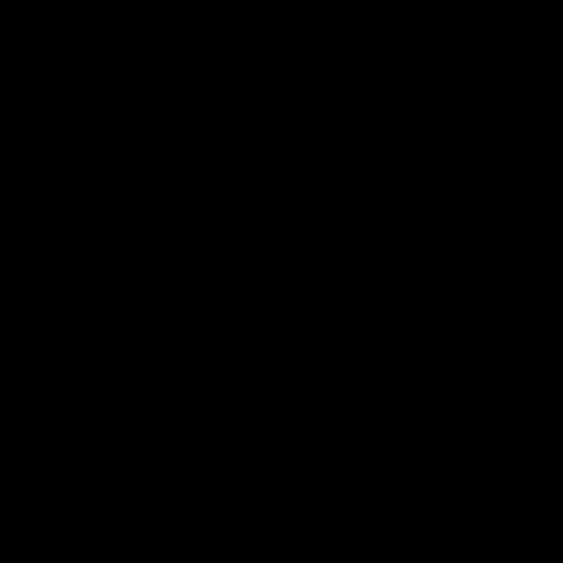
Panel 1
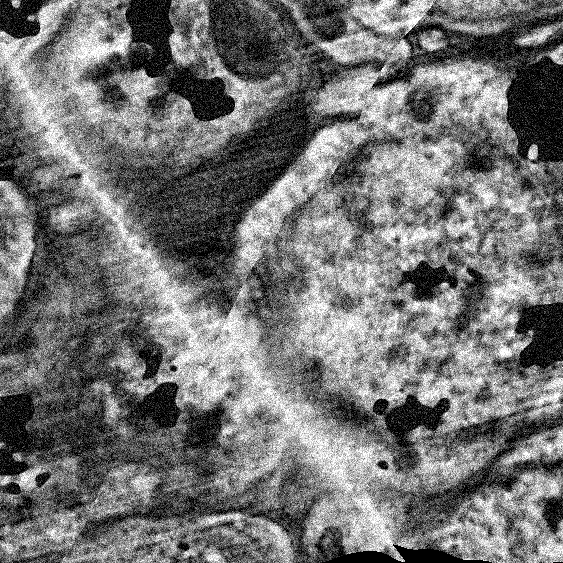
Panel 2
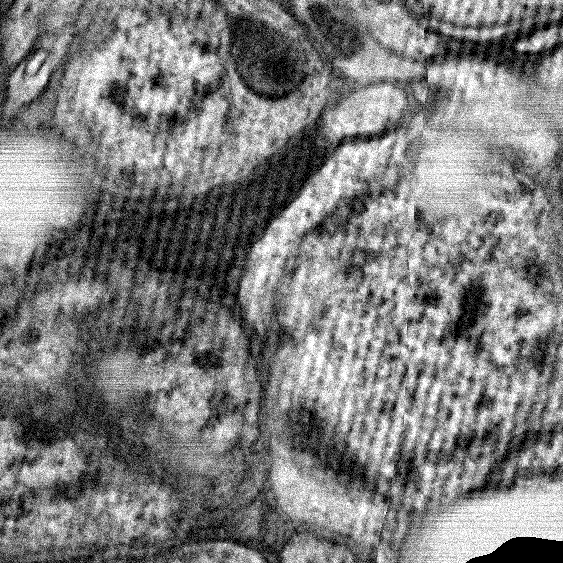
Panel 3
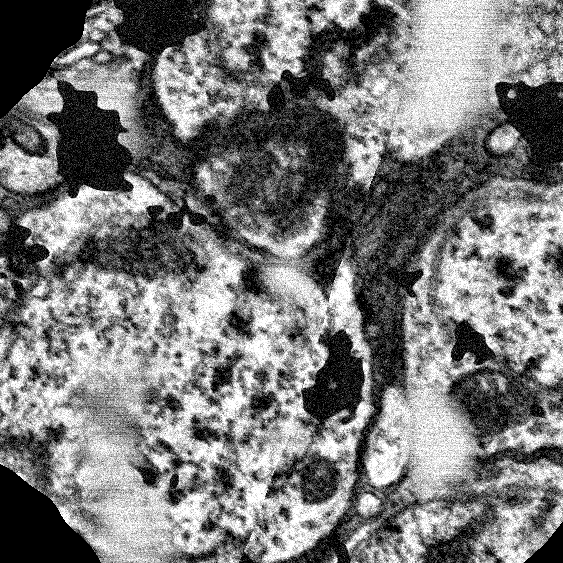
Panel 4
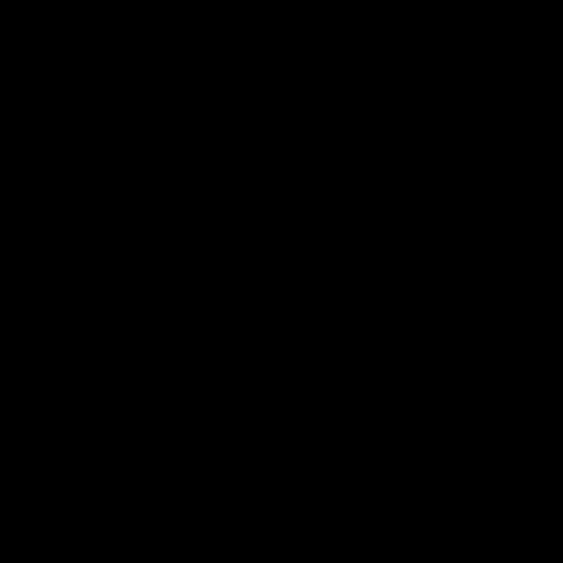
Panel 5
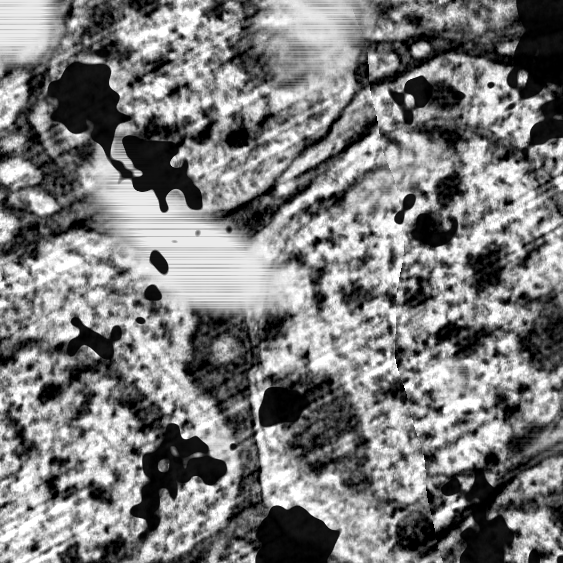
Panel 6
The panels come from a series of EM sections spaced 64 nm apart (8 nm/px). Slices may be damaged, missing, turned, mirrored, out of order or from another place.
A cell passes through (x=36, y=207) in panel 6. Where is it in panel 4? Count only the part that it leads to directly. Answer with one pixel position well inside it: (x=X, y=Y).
(x=502, y=138)

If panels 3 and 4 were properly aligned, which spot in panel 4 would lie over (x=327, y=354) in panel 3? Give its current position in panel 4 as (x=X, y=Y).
(x=207, y=310)

